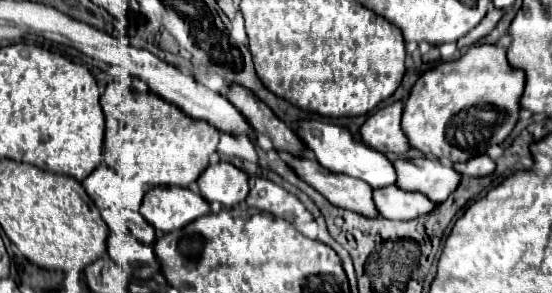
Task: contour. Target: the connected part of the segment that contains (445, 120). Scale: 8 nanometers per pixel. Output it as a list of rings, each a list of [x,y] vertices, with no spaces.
[[[497,44],[471,46],[459,60],[441,62],[429,68],[415,82],[405,108],[405,136],[427,158],[467,162],[483,154],[491,144],[501,144],[517,124],[519,100],[525,86],[525,72],[507,62],[505,50]]]

